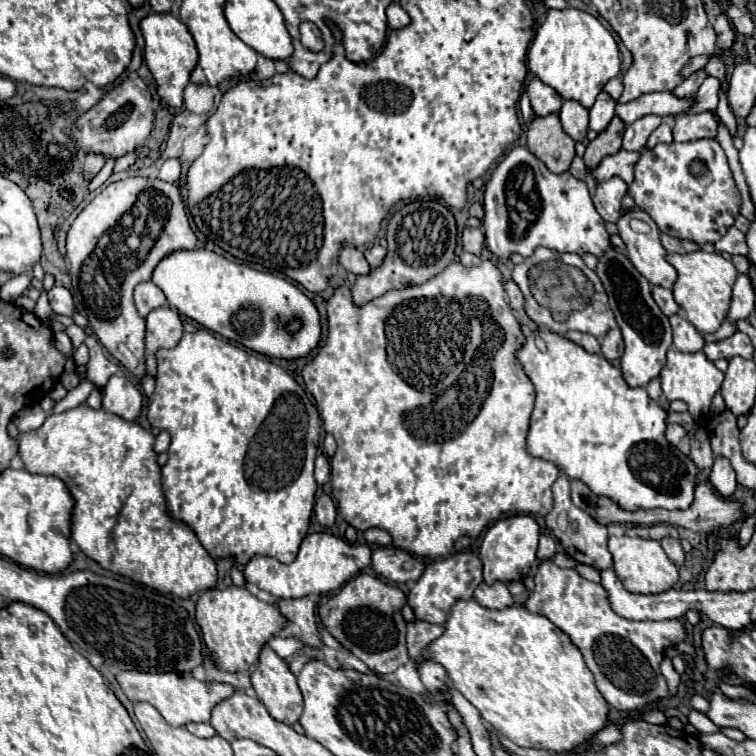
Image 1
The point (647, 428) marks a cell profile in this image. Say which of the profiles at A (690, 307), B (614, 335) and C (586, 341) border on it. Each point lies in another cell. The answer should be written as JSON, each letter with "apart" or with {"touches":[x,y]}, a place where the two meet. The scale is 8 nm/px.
{"A":"apart","B":{"touches":[607,359]},"C":{"touches":[581,346]}}

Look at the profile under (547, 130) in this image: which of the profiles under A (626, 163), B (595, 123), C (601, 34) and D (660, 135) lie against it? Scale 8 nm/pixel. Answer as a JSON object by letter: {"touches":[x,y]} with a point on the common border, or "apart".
{"A":"apart","B":"apart","C":"apart","D":"apart"}

